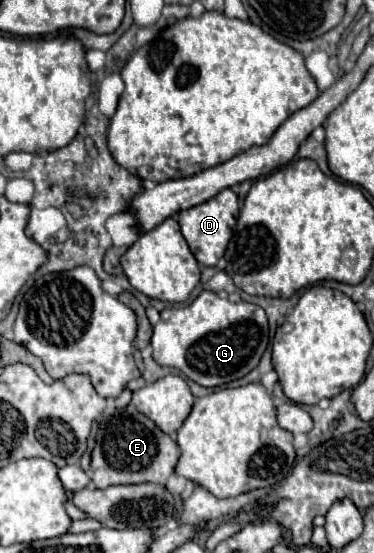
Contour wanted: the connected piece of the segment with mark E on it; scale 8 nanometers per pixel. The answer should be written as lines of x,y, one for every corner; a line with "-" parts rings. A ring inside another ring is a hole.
127,406
123,410
117,410
113,416
107,416
101,422
101,430
97,434
97,446
91,456
91,480
95,482
97,488
107,488
113,484
141,484
141,482
153,482
165,486
167,478
175,470
179,452
181,452
179,444
169,434
161,432
151,418
137,412
133,406

